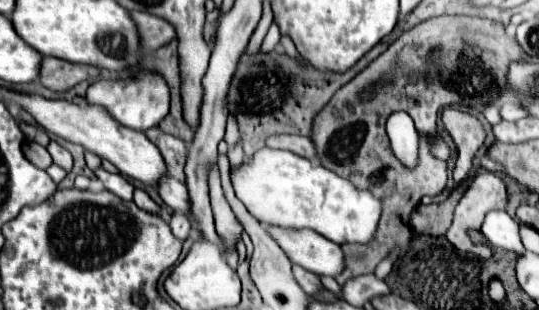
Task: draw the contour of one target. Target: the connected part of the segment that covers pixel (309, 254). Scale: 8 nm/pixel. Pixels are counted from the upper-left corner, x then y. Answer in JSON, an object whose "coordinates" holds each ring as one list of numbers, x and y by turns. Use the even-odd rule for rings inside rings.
{"coordinates":[[269,227,269,233,285,255,303,269,327,277,343,273,345,257,341,247,323,239,323,235,315,235,315,231,283,231,281,227]]}

